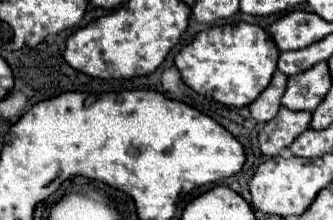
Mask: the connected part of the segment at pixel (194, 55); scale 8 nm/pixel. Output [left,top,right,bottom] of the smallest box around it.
[175,24,279,106]

